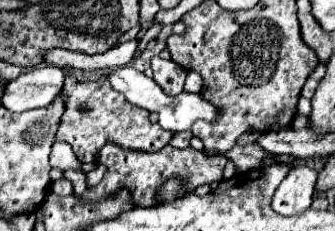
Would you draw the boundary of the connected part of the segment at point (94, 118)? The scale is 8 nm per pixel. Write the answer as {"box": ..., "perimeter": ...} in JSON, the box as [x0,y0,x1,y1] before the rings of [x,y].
{"box":[57,74,175,164],"perimeter":[[[67,74],[63,86],[63,102],[65,102],[65,112],[57,128],[57,140],[65,140],[67,144],[71,144],[75,156],[83,164],[95,162],[99,150],[109,142],[117,142],[119,146],[131,150],[157,152],[165,144],[169,144],[171,138],[175,136],[175,132],[163,130],[157,122],[153,124],[149,120],[147,110],[139,106],[131,106],[121,94],[113,92],[109,82],[105,80],[79,82],[73,74]]]}

